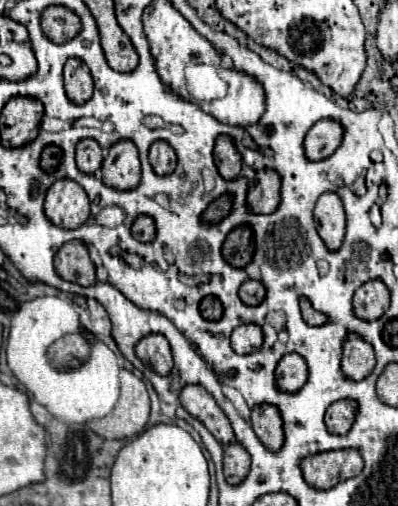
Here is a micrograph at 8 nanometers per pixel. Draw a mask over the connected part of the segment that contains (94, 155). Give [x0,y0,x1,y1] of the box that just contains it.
[76,139,102,173]

